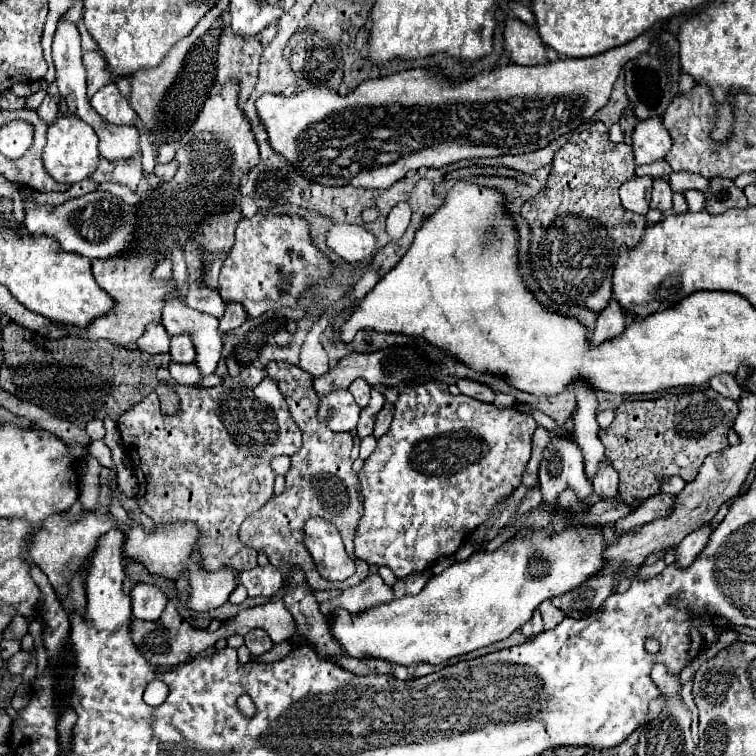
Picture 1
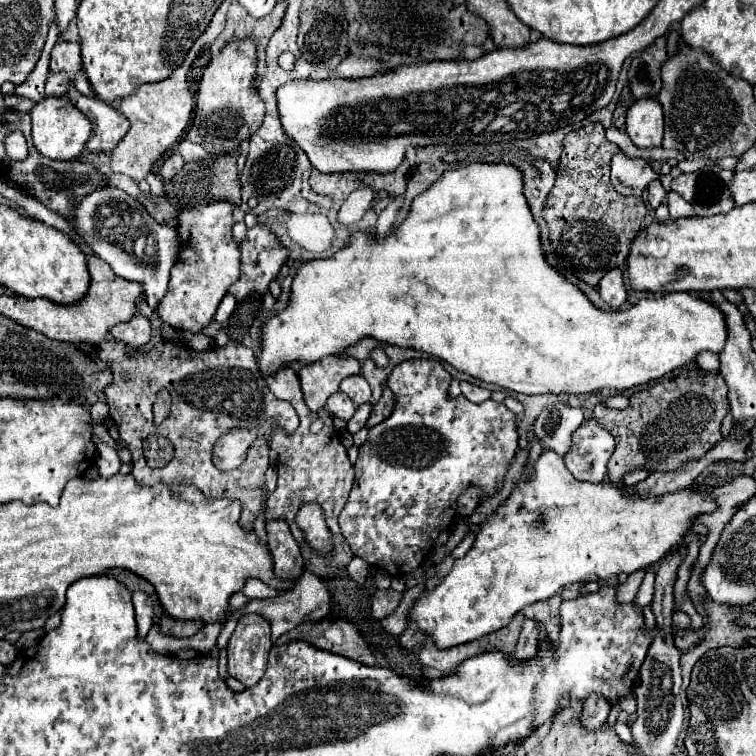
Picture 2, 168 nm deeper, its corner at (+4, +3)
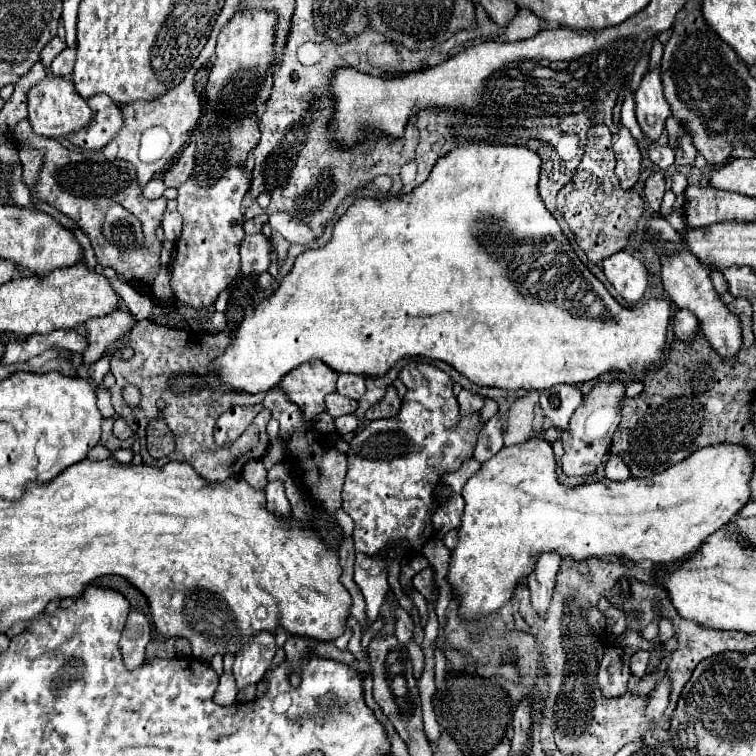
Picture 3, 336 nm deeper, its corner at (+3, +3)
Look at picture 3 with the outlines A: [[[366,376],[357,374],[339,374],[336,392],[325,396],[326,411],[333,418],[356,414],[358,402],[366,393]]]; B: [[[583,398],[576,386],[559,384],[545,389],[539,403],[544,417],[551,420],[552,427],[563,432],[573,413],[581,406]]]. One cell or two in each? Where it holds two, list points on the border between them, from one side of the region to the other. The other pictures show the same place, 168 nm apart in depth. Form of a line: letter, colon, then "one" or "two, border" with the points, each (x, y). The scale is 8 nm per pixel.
A: two, border (336, 392), (353, 398), (357, 402)
B: one

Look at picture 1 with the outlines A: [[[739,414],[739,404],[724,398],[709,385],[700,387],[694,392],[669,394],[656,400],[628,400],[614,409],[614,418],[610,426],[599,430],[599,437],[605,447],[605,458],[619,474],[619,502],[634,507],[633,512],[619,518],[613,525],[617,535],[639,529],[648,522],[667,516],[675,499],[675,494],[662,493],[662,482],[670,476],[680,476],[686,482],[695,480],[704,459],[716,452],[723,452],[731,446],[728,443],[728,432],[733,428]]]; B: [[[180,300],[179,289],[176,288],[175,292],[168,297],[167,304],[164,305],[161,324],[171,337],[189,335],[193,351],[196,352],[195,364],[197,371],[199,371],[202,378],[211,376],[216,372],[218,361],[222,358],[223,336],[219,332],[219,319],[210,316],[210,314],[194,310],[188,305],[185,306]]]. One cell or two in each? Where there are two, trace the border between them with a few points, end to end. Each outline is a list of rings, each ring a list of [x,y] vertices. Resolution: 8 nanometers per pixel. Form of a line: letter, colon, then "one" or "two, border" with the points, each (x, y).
A: two, border (661, 493), (650, 495), (633, 506)
B: one

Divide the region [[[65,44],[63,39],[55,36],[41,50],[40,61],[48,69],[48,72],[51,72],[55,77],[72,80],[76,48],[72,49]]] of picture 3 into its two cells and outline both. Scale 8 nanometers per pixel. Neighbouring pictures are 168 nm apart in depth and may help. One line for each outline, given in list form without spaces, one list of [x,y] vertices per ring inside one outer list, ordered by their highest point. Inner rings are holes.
[[[55,36],[55,38],[49,41],[48,45],[45,45],[44,49],[41,50],[40,61],[45,68],[49,70],[51,63],[53,62],[53,58],[57,57],[58,53],[61,53],[61,50],[65,50],[67,45],[63,39]]]
[[[66,47],[65,50],[61,50],[61,53],[58,53],[57,57],[53,58],[48,72],[51,72],[55,77],[72,80],[75,60],[76,48]]]

